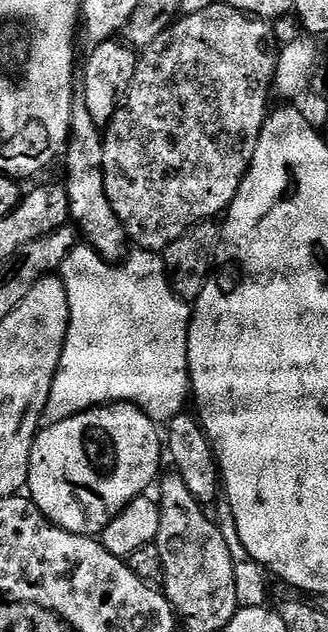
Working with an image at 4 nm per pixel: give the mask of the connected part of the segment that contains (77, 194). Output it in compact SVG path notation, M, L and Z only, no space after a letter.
M75 97L73 114L70 117L70 140L64 152L68 174L64 185L69 194L70 218L78 224L87 245L93 247L106 262L118 264L127 257L130 242L107 195L105 173L100 171L104 152L105 139L101 127L92 118L84 97Z

